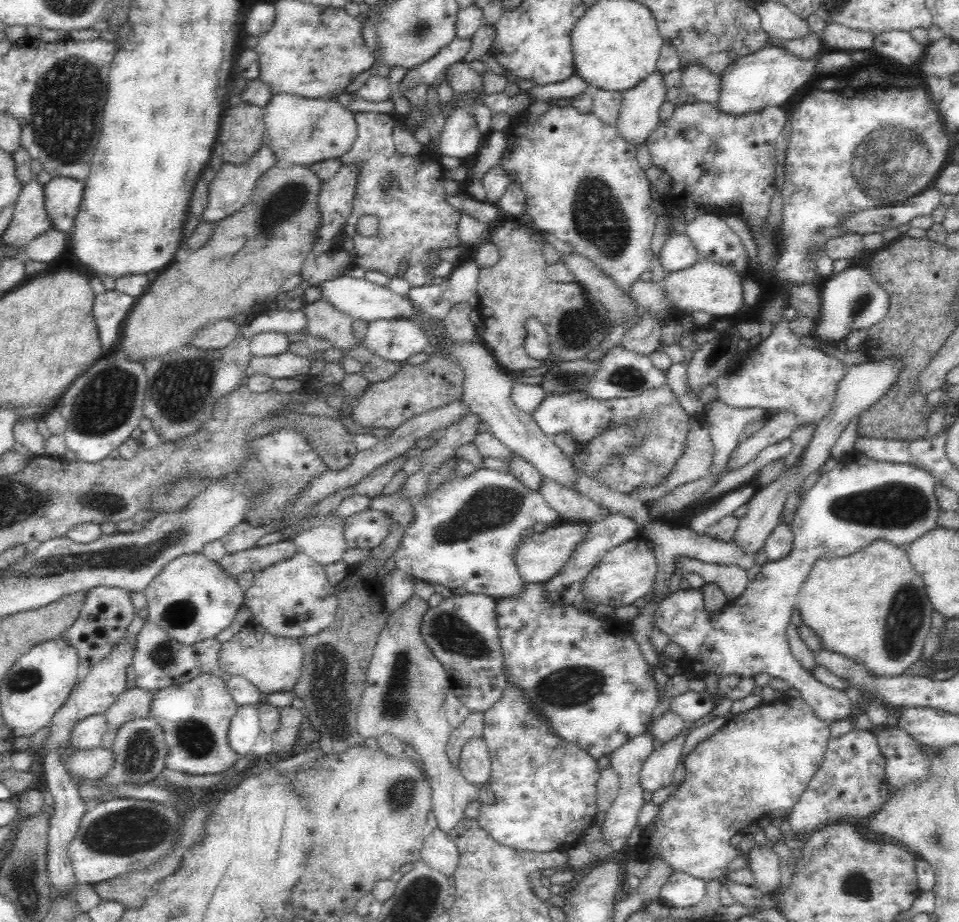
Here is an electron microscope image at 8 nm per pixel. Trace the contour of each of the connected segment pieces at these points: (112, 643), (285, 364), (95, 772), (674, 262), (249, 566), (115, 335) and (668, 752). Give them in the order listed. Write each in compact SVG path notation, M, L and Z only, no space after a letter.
M103 584L78 593L84 597L78 606L78 618L58 637L62 637L68 645L72 645L76 649L81 671L92 668L104 660L126 636L128 625L138 613L132 604L131 594L132 592L124 588L104 586Z
M290 351L274 356L250 356L249 366L255 373L262 373L272 378L292 378L308 372L312 361Z
M97 747L74 752L66 762L66 766L74 778L92 781L106 774L112 768L113 761L114 756L111 750Z
M674 234L662 247L659 262L666 273L672 273L690 268L699 260L697 248L690 238L686 234Z
M282 539L273 544L254 546L248 550L226 554L216 563L222 569L222 573L226 573L228 577L236 581L239 574L262 571L284 558L290 558L292 552L297 552L296 545L292 543L292 540Z
M116 290L94 296L92 317L98 328L100 345L107 354L121 338L121 327L137 298Z
M686 723L674 739L663 743L660 748L655 748L653 754L640 768L640 787L643 791L653 793L659 788L668 786L672 782L673 772L680 763L683 745L692 727Z

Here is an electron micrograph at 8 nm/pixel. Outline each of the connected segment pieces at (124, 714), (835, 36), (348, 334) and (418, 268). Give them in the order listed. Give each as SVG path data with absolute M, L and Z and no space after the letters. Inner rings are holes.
M139 687L126 690L105 713L109 729L117 730L130 720L147 718L154 700L154 693Z
M827 23L818 34L826 50L856 51L872 47L874 35L848 28L838 23Z
M319 299L312 303L304 303L302 311L306 315L307 333L330 341L339 351L355 348L357 343L352 332L352 317L336 310L330 303Z
M356 112L354 121L356 121L356 140L352 142L348 152L344 152L338 158L341 165L358 167L353 208L343 230L343 234L354 241L354 249L350 252L351 266L364 268L366 271L378 271L389 278L402 276L415 288L425 285L431 279L432 268L441 262L436 258L436 251L461 245L457 236L457 225L462 213L444 199L445 190L442 182L445 180L446 170L439 157L426 150L414 156L402 155L396 150L392 139L392 129L396 123L394 115ZM370 215L378 218L378 234L372 239L362 236L355 228L359 218Z

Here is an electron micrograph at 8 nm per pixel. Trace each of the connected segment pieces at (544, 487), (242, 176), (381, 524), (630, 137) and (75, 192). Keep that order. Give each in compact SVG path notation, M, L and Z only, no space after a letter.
M543 477L538 492L559 516L570 518L572 522L595 522L610 513L607 508L600 507L590 497L547 477Z
M262 145L255 152L255 155L243 165L224 163L217 173L215 173L214 180L211 182L208 208L204 212L204 221L214 223L241 210L244 204L247 204L247 201L250 199L257 180L276 164L278 164L278 160L274 156L274 151L270 145Z
M366 509L344 521L344 538L349 548L374 548L388 534L393 519L384 511Z
M654 70L634 88L622 91L622 108L617 131L632 144L645 144L649 134L661 123L660 107L667 100L663 72Z
M52 177L44 185L44 207L52 227L69 234L78 215L84 181L66 177Z

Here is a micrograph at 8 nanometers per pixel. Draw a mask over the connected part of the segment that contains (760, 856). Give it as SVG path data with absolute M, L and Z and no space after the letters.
M768 846L750 849L745 855L749 869L755 878L754 886L764 894L774 894L778 891L781 879L781 858Z

